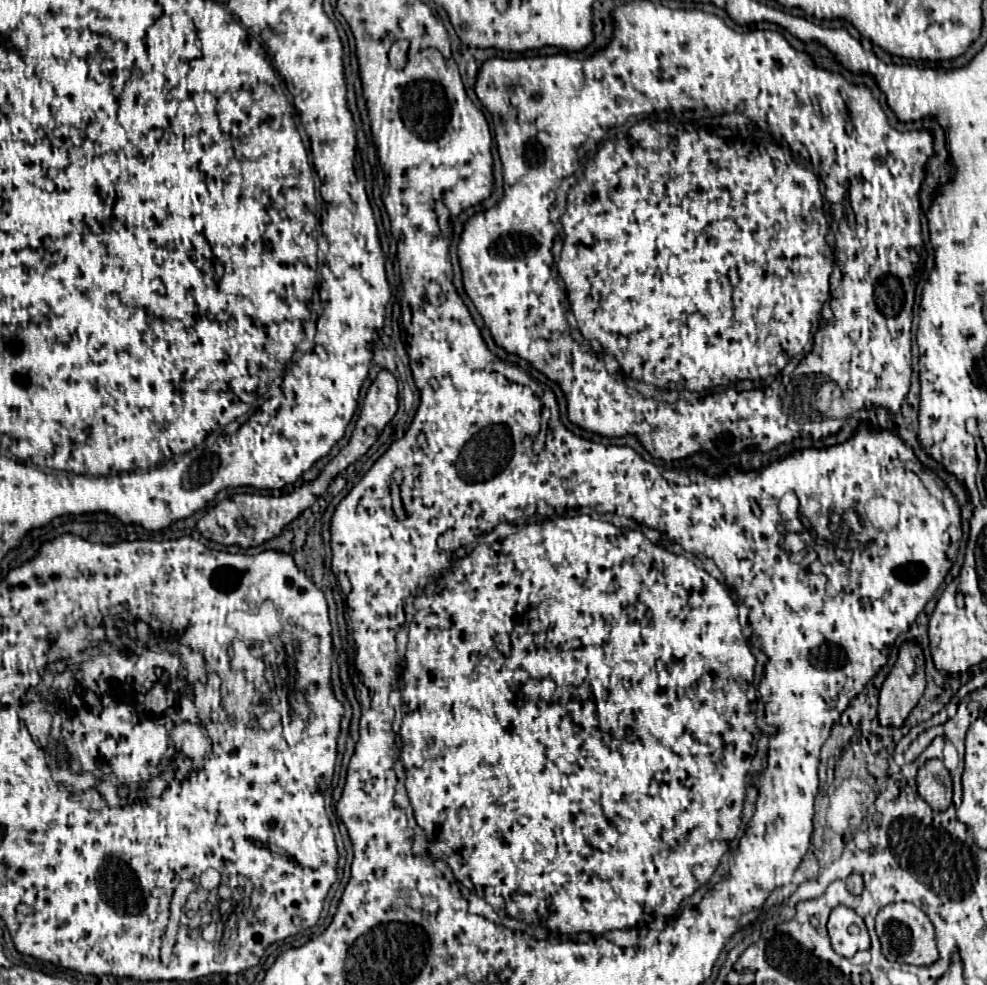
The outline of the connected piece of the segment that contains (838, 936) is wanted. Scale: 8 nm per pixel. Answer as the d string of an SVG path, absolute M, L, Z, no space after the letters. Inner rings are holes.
M846 906L834 908L828 920L828 932L834 952L844 958L852 958L856 952L870 948L870 936L866 924L852 908ZM850 926L858 926L860 932L852 934Z

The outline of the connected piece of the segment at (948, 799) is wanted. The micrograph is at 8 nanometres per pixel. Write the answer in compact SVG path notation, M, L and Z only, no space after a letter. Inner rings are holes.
M928 760L918 770L918 794L934 810L946 810L952 804L952 780L942 760ZM942 778L942 782L938 782Z

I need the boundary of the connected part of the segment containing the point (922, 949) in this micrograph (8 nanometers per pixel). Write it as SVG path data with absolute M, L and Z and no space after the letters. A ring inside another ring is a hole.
M894 902L884 906L876 916L876 932L882 944L882 954L890 962L900 964L914 964L914 966L930 966L938 960L936 940L934 940L934 926L930 918L910 902ZM912 934L912 940L910 940Z

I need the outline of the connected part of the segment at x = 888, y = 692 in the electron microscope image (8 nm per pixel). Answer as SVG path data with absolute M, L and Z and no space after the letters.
M906 642L900 648L898 660L896 660L892 672L888 674L888 678L884 680L882 690L880 690L880 708L878 708L880 724L882 726L900 728L904 724L904 720L908 718L908 714L918 704L920 696L924 694L924 686L926 686L926 678L924 678L924 654L922 654L920 646L916 646L914 642Z

